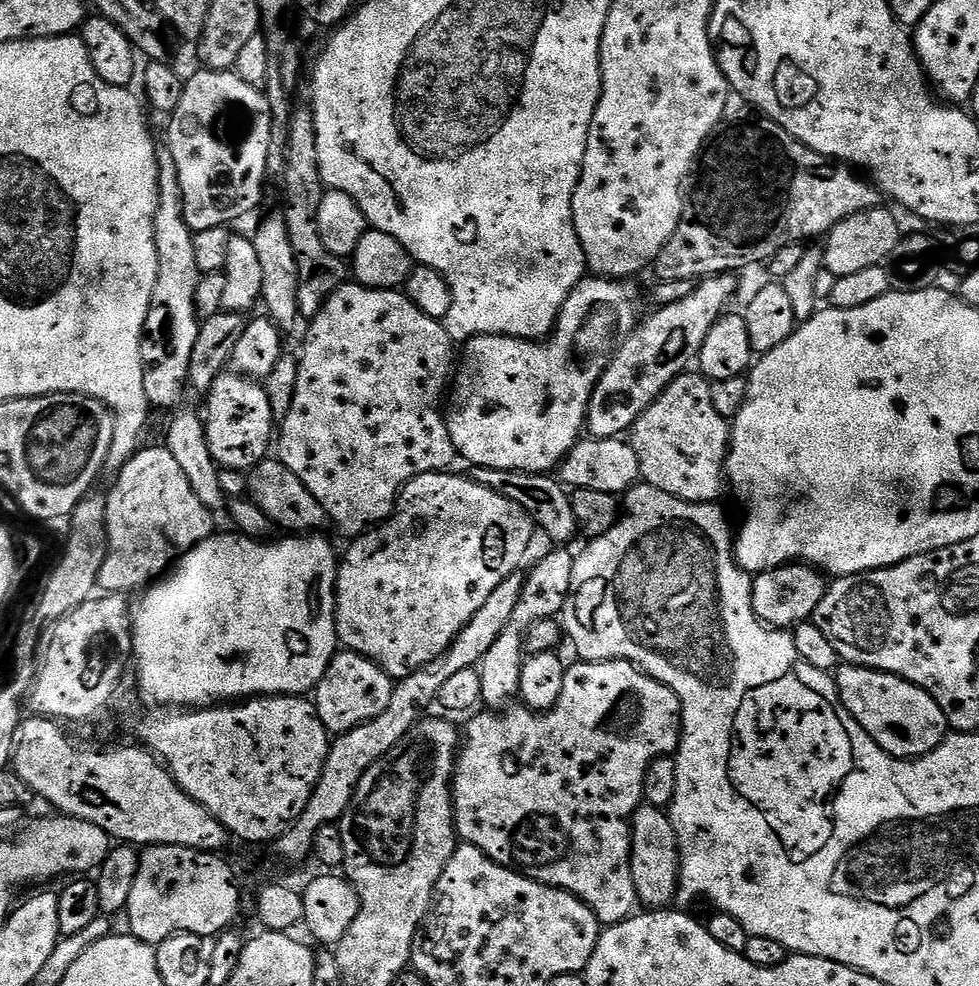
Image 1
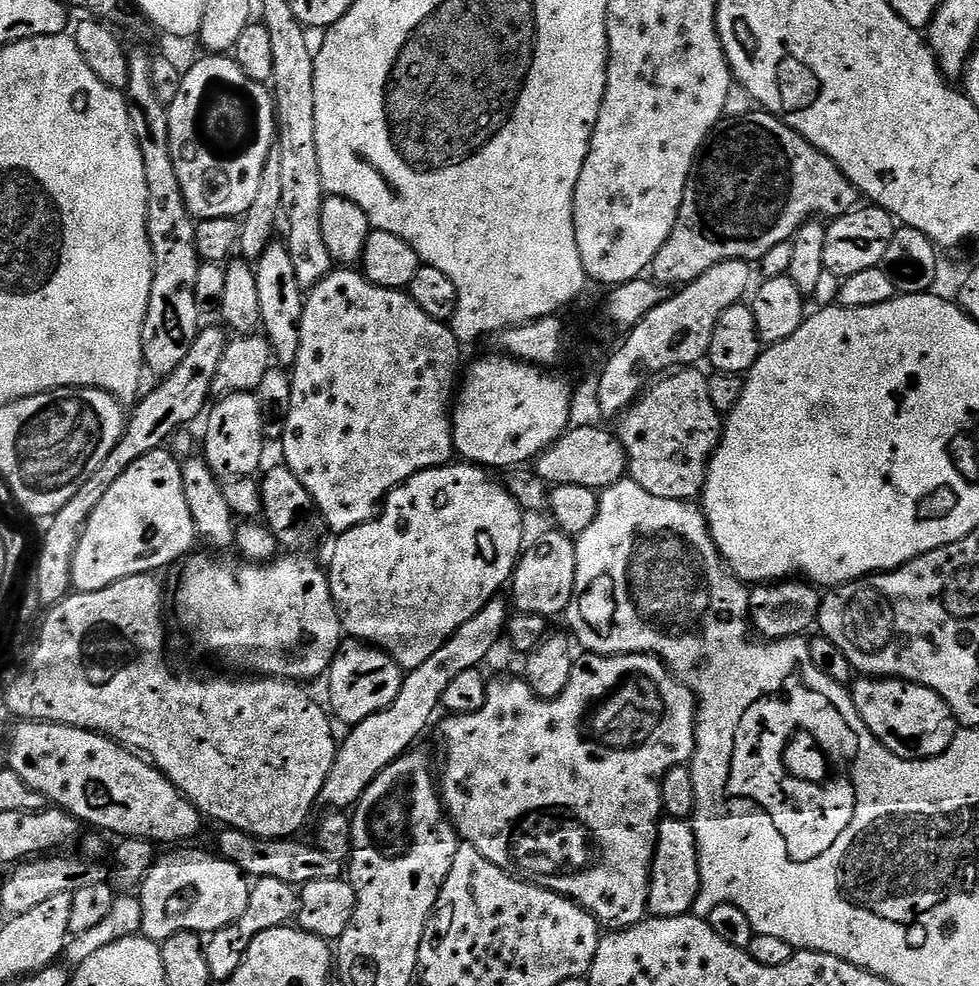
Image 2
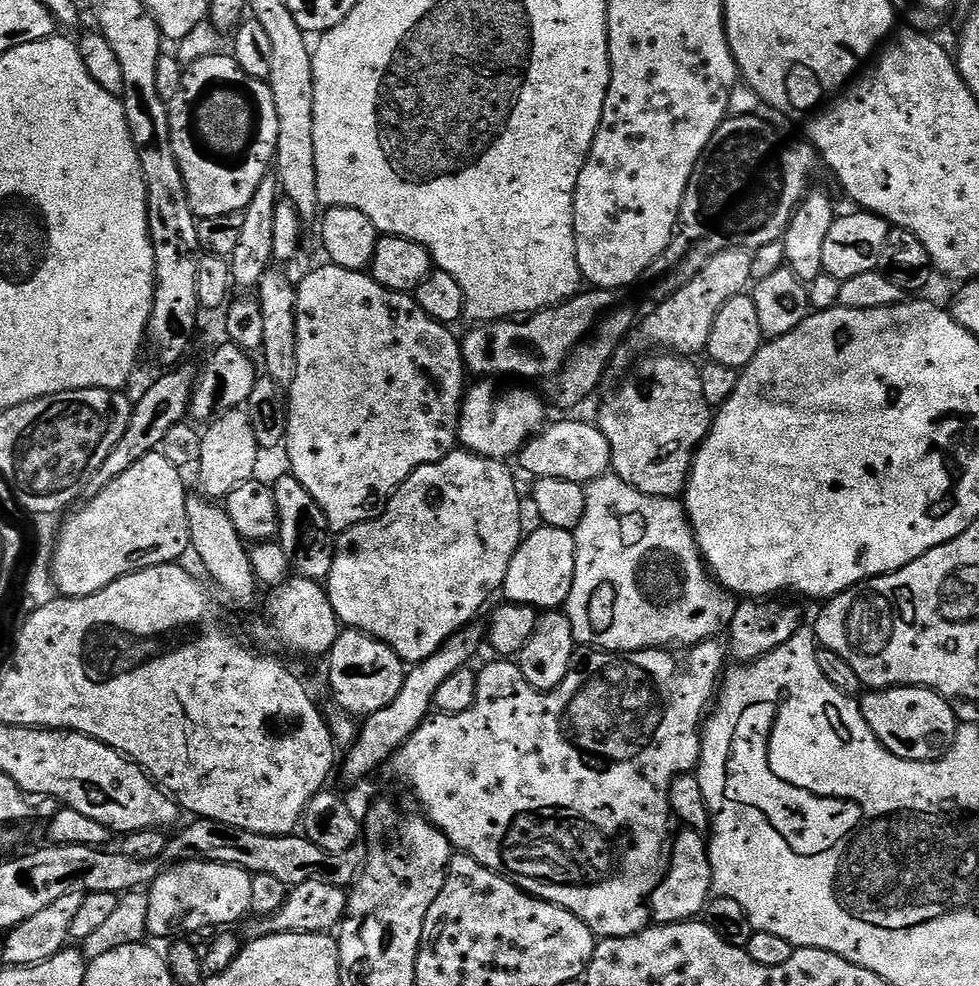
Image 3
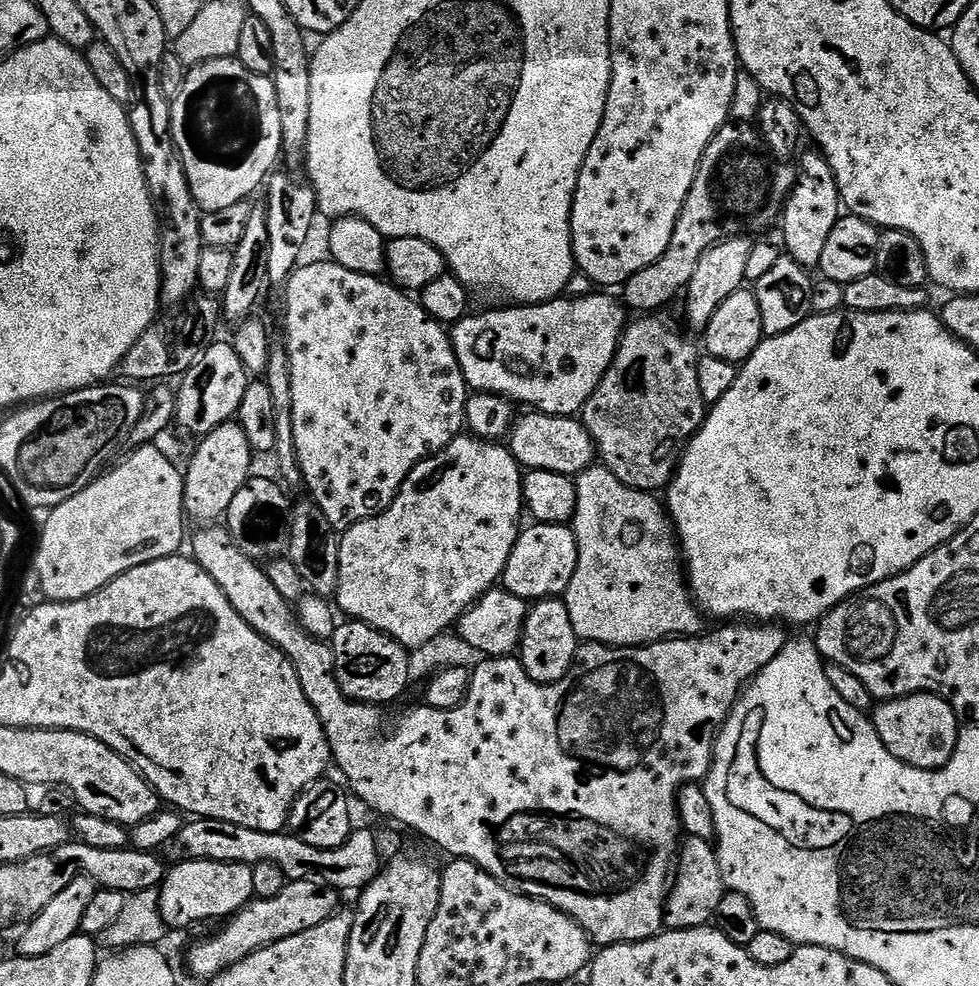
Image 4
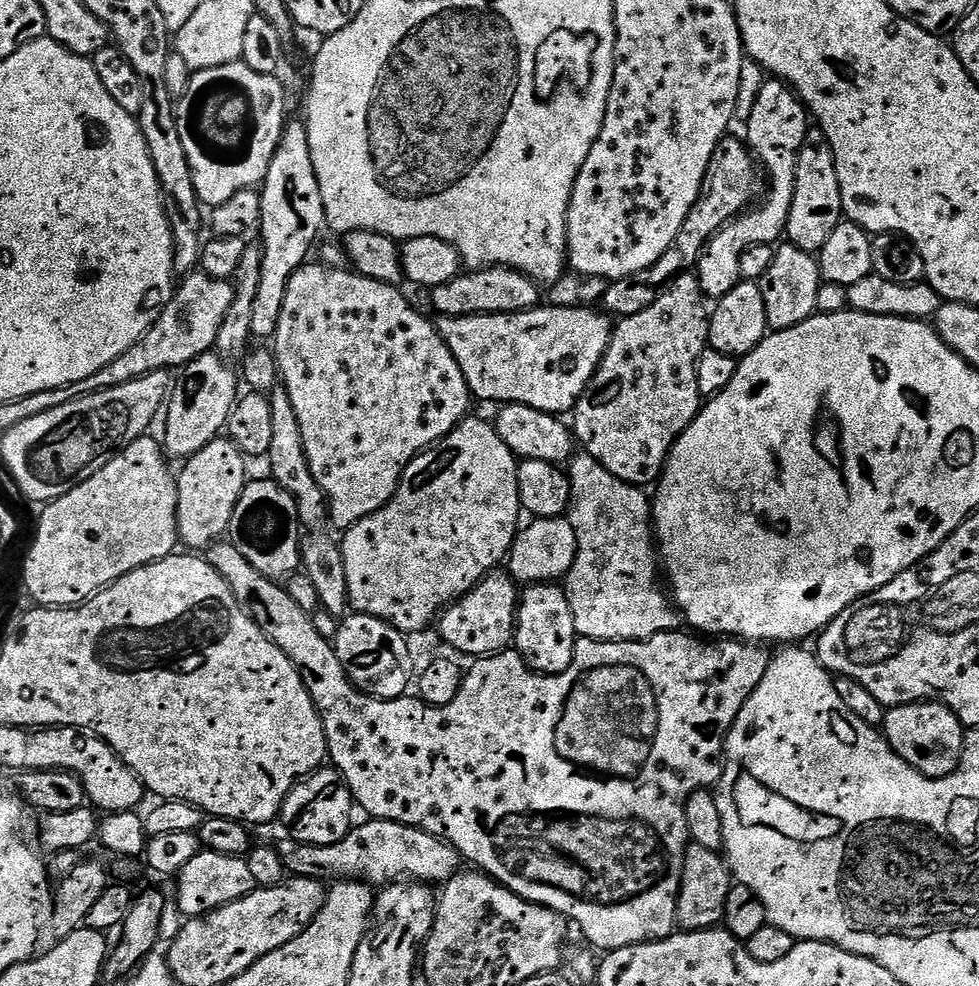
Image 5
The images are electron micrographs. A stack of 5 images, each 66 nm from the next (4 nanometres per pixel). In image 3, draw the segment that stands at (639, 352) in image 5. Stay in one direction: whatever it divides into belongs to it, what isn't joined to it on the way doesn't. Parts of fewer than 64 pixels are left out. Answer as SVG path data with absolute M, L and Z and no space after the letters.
M668 350L652 355L656 356L648 356L636 369L633 367L620 389L601 406L598 426L606 434L606 442L610 442L611 471L618 479L647 496L676 498L688 487L696 451L712 429L714 410L706 402L699 367L692 365L691 359Z

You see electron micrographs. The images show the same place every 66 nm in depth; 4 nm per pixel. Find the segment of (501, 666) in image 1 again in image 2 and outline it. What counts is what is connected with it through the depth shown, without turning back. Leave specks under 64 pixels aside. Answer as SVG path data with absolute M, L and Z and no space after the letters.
M551 530L536 545L529 547L527 551L521 555L516 571L513 572L510 581L510 589L512 588L511 603L514 605L517 613L529 612L530 614L538 614L555 618L556 615L567 613L568 603L572 597L574 590L574 574L576 573L576 542L573 537L559 530Z

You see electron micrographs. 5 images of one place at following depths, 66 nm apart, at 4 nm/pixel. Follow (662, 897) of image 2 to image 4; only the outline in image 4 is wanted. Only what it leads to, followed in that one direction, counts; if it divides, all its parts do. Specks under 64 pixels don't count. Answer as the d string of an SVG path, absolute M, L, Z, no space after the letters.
M688 836L678 849L674 865L674 879L668 889L668 902L664 906L664 923L669 929L702 928L716 918L718 902L725 894L724 875L718 866L715 847L702 838Z

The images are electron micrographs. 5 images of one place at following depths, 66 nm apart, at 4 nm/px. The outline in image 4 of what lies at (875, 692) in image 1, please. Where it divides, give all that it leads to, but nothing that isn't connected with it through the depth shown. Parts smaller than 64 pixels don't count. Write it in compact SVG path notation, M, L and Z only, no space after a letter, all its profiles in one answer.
M915 692L877 703L870 719L878 738L882 738L886 750L890 750L894 758L931 772L950 762L962 727L951 706L941 696L929 692Z

